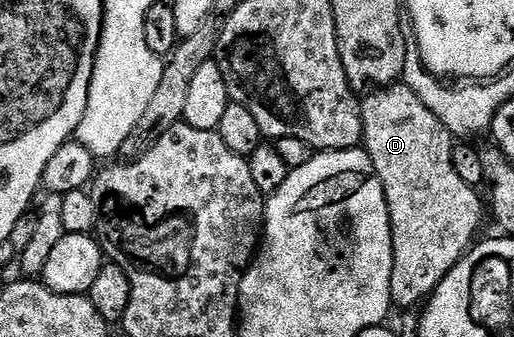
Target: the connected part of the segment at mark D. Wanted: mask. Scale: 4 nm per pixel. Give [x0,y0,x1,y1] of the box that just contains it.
[361,82,484,309]

